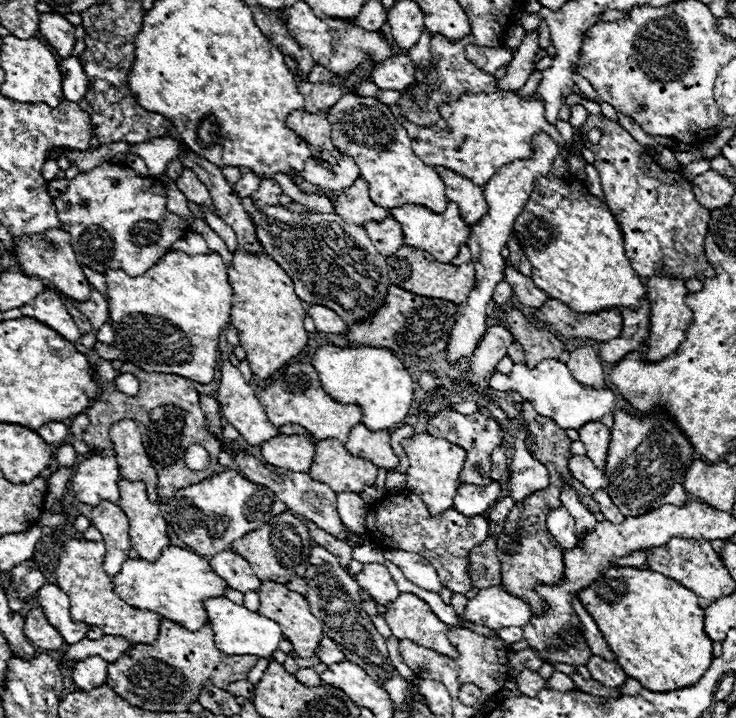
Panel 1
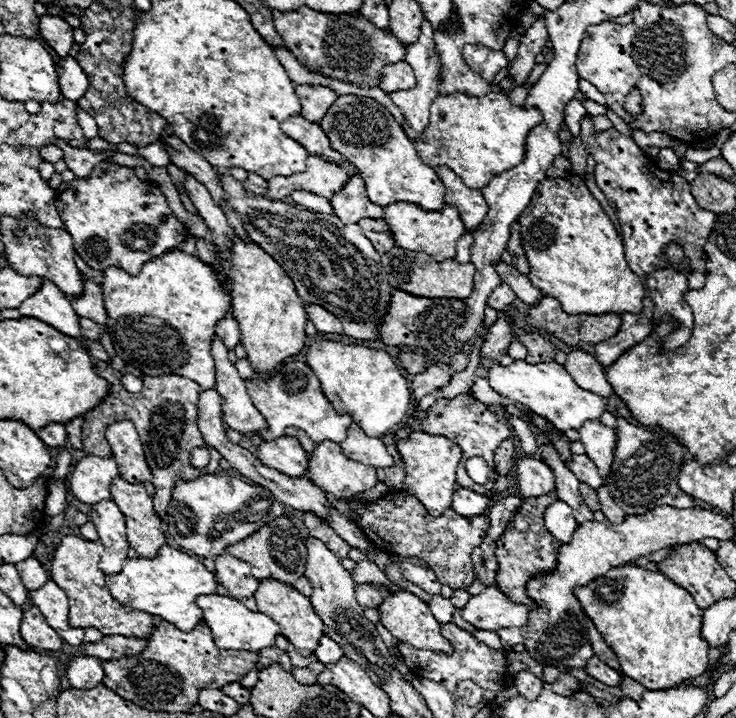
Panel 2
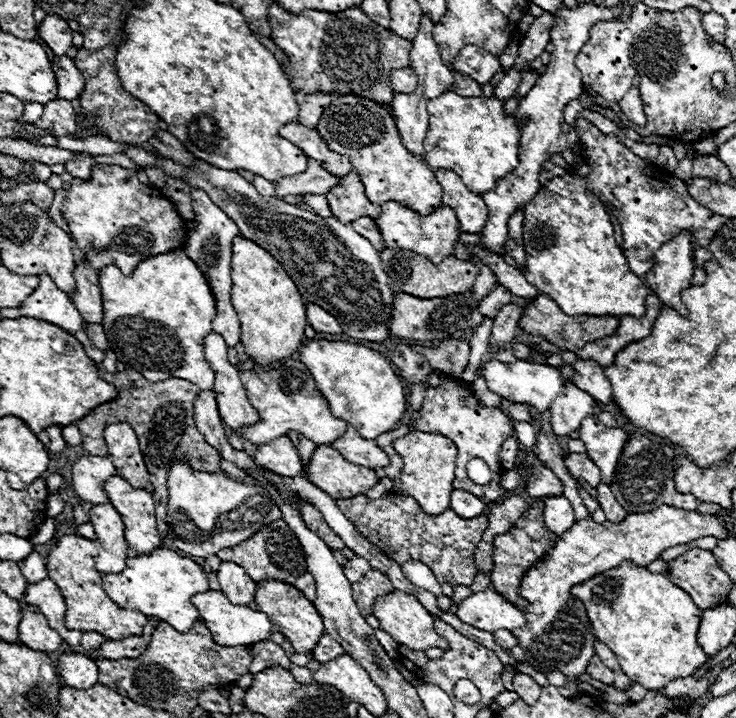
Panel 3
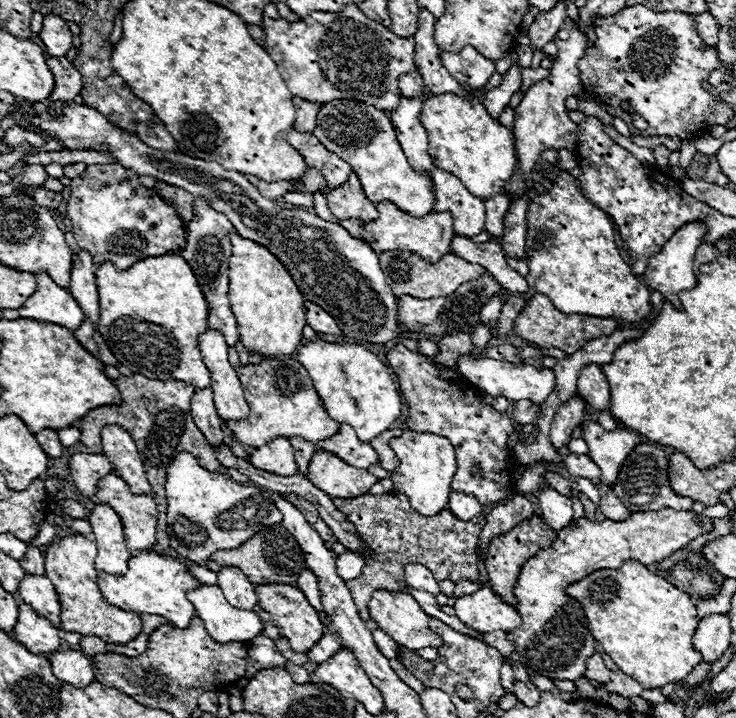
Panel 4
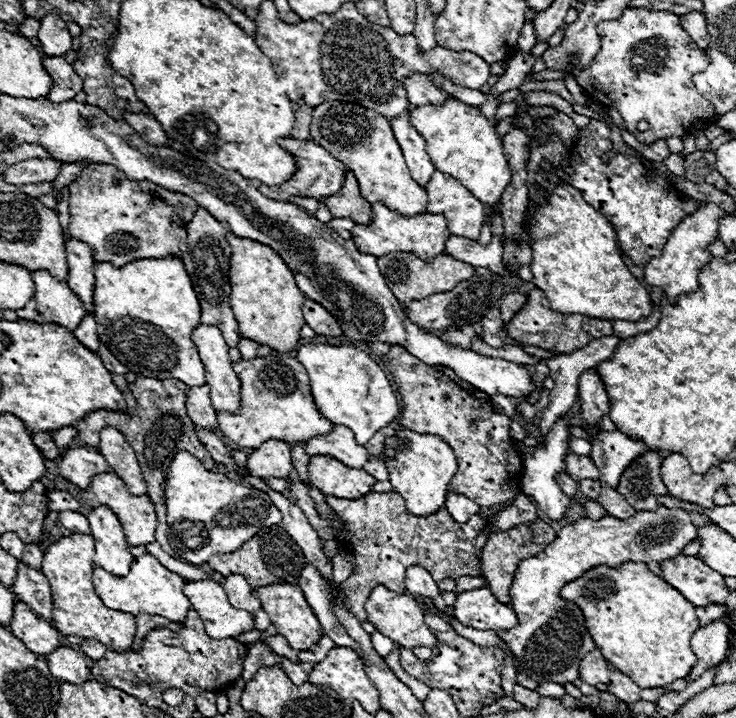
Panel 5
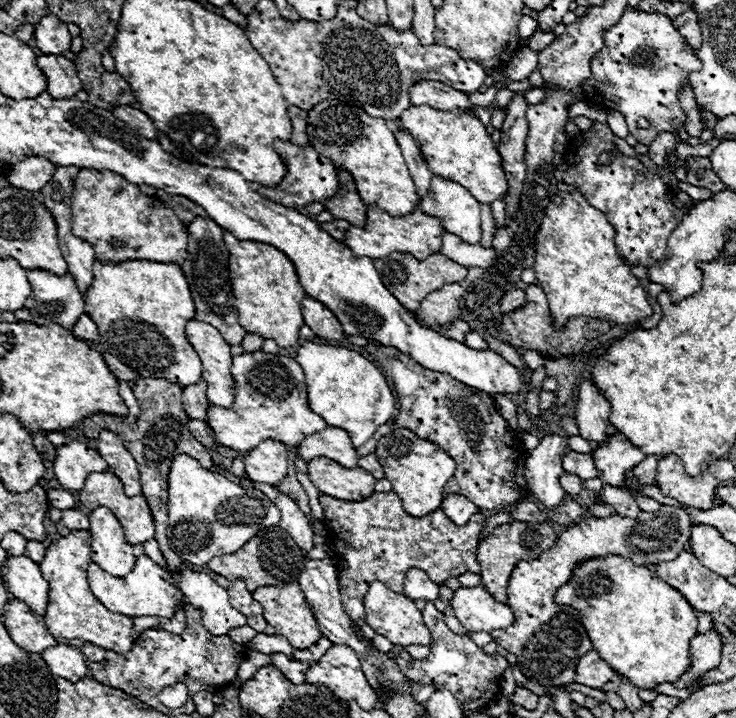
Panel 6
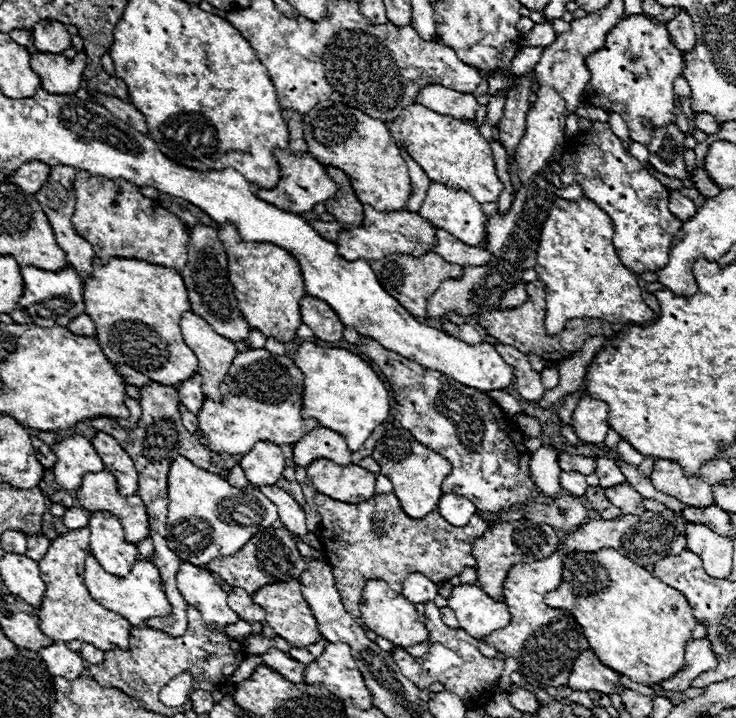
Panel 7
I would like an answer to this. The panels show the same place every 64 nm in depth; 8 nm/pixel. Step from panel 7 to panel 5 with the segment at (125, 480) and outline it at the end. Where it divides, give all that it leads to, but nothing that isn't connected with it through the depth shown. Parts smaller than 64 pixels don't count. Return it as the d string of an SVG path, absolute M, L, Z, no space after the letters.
M108 426L100 432L98 452L106 458L106 462L114 470L114 474L124 480L124 484L132 496L146 492L146 484L142 480L142 472L140 472L136 454L128 446L126 438L116 428Z

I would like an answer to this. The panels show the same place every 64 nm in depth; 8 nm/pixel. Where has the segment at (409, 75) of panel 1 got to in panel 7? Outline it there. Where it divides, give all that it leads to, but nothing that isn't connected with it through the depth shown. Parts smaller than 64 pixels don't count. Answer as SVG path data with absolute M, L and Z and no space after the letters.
M428 86L428 88L420 90L418 102L430 110L436 110L440 114L448 114L456 120L476 122L478 102L474 96L464 96L462 92L452 92L450 88Z

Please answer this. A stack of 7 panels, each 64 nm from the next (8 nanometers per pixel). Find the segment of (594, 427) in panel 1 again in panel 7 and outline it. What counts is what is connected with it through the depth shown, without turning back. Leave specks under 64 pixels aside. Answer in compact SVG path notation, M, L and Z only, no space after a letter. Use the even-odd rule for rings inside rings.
M620 440L620 444L616 446L616 452L618 452L626 462L630 462L630 464L634 464L634 466L638 466L638 464L644 460L644 456L642 456L638 450L634 450L626 440ZM596 460L596 474L600 478L602 488L610 488L610 486L618 486L618 484L626 482L624 474L614 464L614 460Z

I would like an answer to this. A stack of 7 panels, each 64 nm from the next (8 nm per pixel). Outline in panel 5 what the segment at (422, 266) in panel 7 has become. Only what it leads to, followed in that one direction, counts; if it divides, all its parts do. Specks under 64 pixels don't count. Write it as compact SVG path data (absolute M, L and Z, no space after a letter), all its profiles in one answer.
M392 252L392 254L386 254L384 258L378 258L378 268L384 274L384 280L386 280L388 288L392 288L394 296L402 304L408 304L412 300L428 298L430 294L436 294L436 292L448 292L450 288L454 288L454 284L458 284L462 280L468 280L474 274L470 264L458 262L458 260L454 260L446 254L436 256L432 262L424 262L418 256L408 254L408 252Z

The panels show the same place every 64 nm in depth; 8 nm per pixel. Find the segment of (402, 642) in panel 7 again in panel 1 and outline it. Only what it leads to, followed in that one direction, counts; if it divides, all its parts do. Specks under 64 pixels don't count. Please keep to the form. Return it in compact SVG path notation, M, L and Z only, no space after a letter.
M402 592L394 602L384 606L384 620L398 640L412 640L424 648L446 656L458 656L446 638L448 626L436 618L430 606L414 594Z

